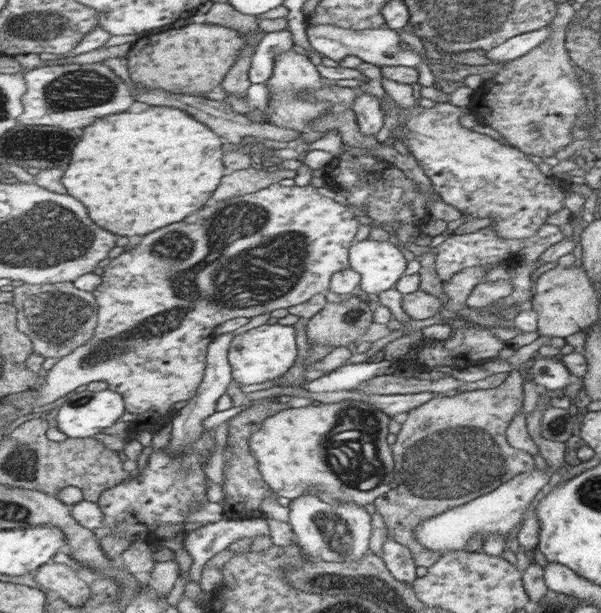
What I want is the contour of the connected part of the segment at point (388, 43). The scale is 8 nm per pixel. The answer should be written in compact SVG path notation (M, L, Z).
M306 24L307 38L311 42L311 49L324 56L324 61L336 63L345 56L355 56L363 62L374 64L375 66L415 66L423 59L412 49L401 48L399 42L402 41L400 34L387 28L387 26L377 27L369 30L347 30L335 25Z

